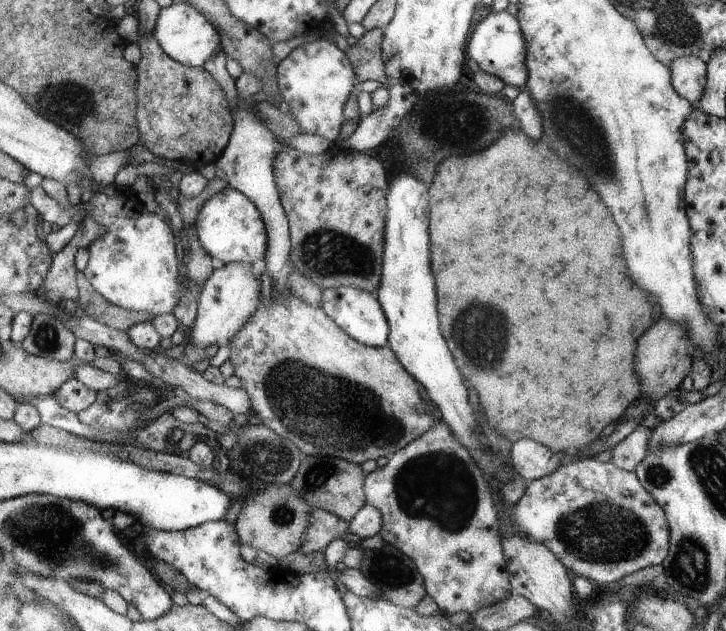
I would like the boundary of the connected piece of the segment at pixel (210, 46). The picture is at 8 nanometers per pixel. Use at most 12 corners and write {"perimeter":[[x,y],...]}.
{"perimeter":[[160,8],[153,35],[177,63],[203,68],[218,29],[197,8]]}

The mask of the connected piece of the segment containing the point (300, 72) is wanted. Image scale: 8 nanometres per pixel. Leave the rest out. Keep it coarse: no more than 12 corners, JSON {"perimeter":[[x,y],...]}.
{"perimeter":[[324,38],[277,66],[302,132],[340,136],[356,76]]}

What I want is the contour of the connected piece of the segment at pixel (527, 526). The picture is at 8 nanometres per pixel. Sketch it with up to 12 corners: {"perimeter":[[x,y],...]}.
{"perimeter":[[637,473],[529,481],[505,524],[597,589],[669,551]]}

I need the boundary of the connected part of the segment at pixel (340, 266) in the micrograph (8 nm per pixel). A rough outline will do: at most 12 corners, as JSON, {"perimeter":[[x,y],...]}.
{"perimeter":[[371,152],[274,160],[290,260],[378,294],[388,178]]}

